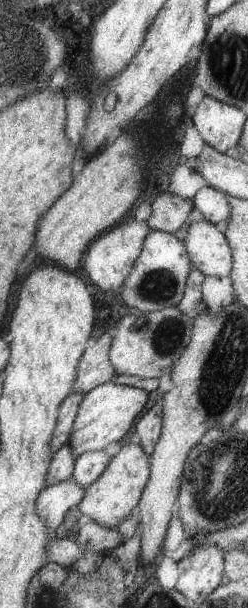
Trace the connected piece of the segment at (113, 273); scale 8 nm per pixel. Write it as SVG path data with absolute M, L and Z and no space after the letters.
M136 218L123 220L113 231L105 232L97 238L85 251L85 263L81 267L85 269L87 277L93 281L94 285L105 291L118 293L132 273L136 259L140 257L143 249L144 239L151 233L151 228L147 222L140 222Z

